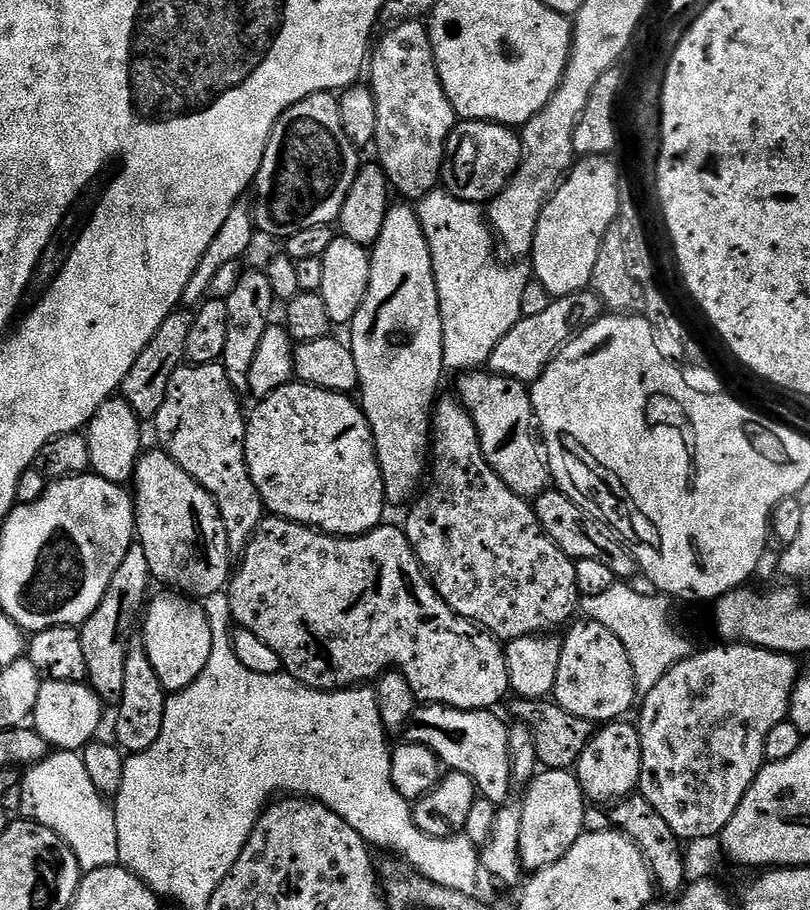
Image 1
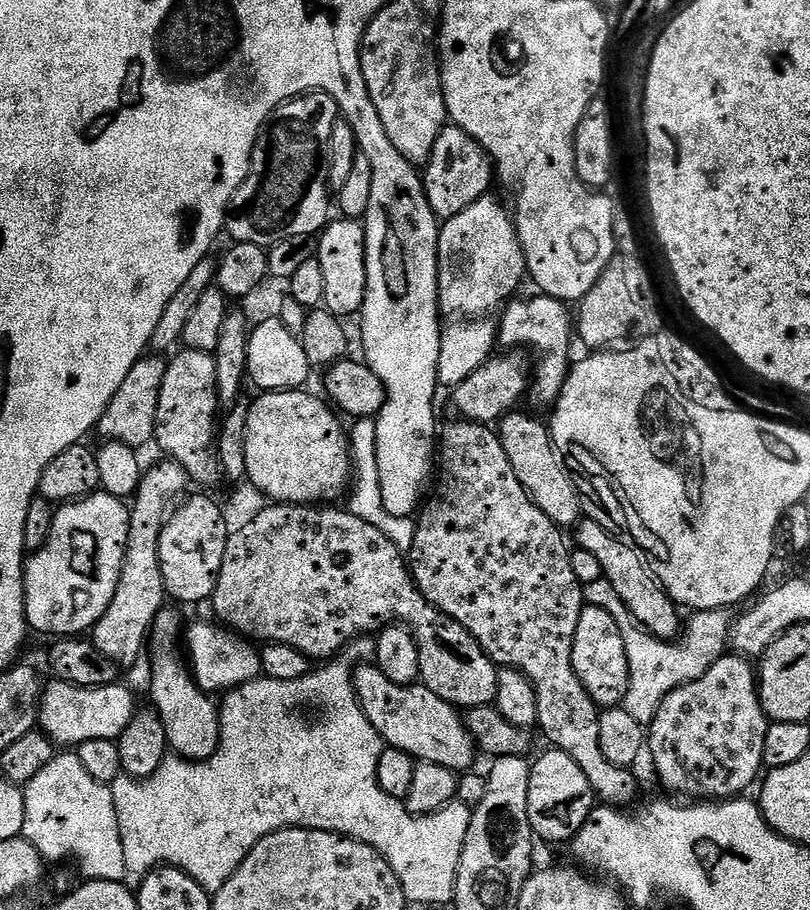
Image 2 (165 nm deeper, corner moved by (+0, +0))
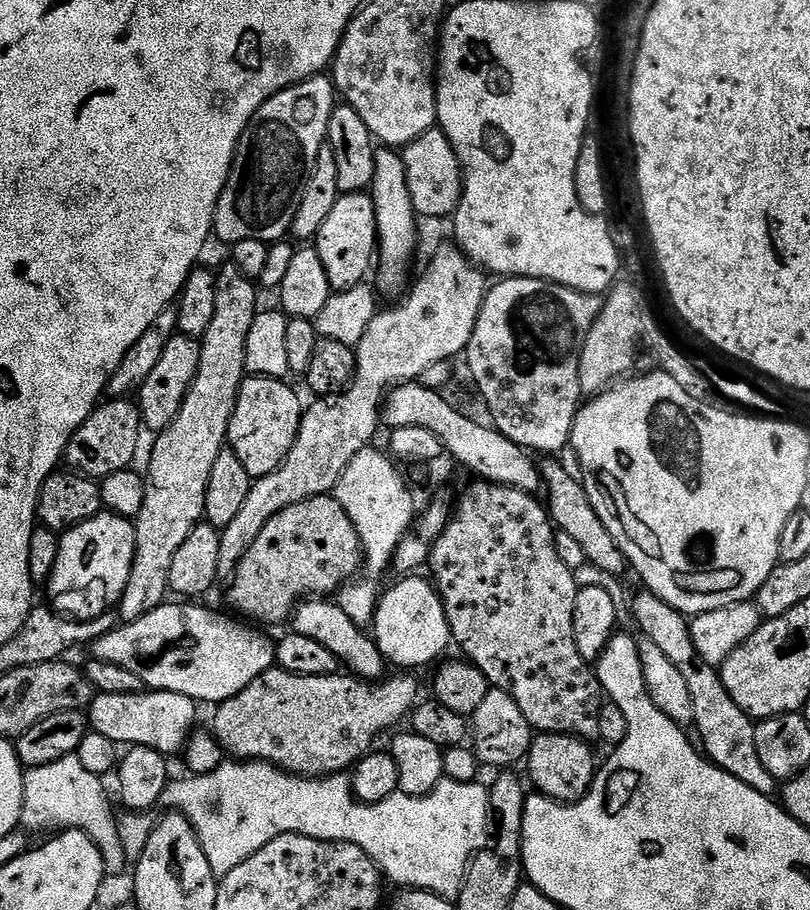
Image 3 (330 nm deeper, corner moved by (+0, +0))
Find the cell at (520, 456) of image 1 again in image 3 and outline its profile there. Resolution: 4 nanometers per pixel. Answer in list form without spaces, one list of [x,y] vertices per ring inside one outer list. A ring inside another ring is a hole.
[[[544,458],[538,464],[543,483],[546,485],[546,492],[548,488],[546,507],[553,525],[559,531],[572,535],[582,545],[588,563],[598,566],[598,570],[606,570],[606,574],[617,578],[623,577],[623,572],[627,573],[630,565],[624,552],[618,546],[618,542],[614,542],[614,534],[610,534],[610,530],[606,530],[602,518],[598,518],[598,513],[595,512],[594,506],[590,506],[590,498],[586,494],[583,483],[575,475],[572,477],[556,460],[559,459]]]

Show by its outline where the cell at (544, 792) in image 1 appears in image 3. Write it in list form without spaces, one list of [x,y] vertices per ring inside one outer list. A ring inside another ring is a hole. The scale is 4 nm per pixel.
[[[545,732],[537,735],[532,742],[532,748],[526,757],[528,764],[527,779],[537,793],[548,796],[558,804],[575,804],[577,800],[587,797],[592,789],[592,779],[598,771],[598,759],[592,753],[593,745],[577,736],[567,736],[561,732]]]

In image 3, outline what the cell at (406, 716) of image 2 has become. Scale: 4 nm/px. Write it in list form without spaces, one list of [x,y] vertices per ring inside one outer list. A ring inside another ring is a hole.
[[[305,599],[291,617],[290,628],[291,631],[302,634],[302,638],[311,638],[313,642],[326,646],[326,650],[330,650],[330,654],[339,658],[341,665],[351,675],[359,676],[361,680],[376,682],[385,675],[386,661],[384,655],[377,650],[375,639],[363,627],[356,626],[346,616],[345,611],[341,610],[331,599]]]

